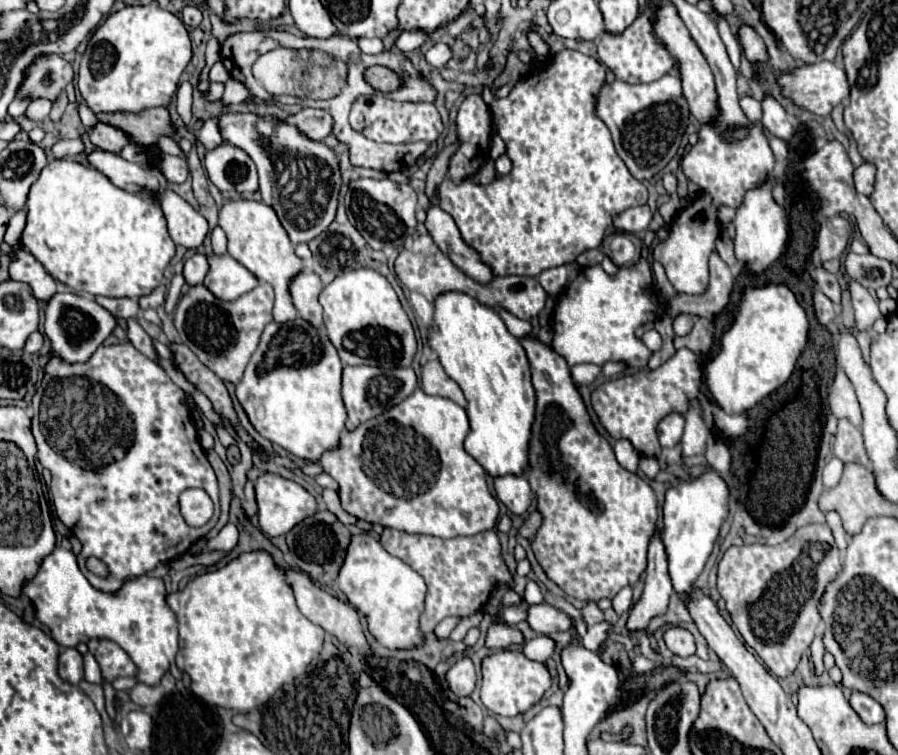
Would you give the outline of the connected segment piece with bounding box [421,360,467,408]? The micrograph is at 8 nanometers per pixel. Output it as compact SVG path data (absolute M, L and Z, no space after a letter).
M429 360L425 366L423 366L423 372L421 372L421 390L425 394L431 394L431 396L443 396L443 398L449 398L453 400L455 404L459 404L461 408L467 406L467 400L461 392L461 388L457 386L457 382L453 382L443 366L439 364L439 360Z

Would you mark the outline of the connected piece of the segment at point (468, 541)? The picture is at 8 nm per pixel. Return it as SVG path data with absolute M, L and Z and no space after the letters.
M385 528L379 542L389 554L401 558L427 582L425 610L419 620L419 628L423 634L431 634L433 628L447 616L467 618L479 612L479 608L489 602L499 582L513 586L513 576L501 556L501 544L493 530L485 534L475 534L473 538L443 540L435 536L405 534L393 528Z

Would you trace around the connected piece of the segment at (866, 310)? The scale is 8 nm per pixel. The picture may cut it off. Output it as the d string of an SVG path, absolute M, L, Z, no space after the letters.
M857 280L849 282L849 292L851 292L851 302L855 308L855 330L859 332L867 332L873 322L881 316L877 302L873 300L873 296L869 294L867 288L863 288Z

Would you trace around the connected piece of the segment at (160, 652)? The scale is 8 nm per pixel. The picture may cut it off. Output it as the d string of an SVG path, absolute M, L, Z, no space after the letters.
M55 548L53 554L49 554L49 558L45 558L45 562L41 564L37 576L31 582L27 582L27 586L23 588L23 594L33 602L37 620L41 624L45 624L51 630L51 638L59 646L63 646L63 650L59 654L59 676L65 682L69 682L69 684L79 684L79 680L83 678L83 658L75 650L75 646L81 644L81 642L89 642L93 638L113 640L115 644L119 644L131 656L131 660L139 668L139 674L133 676L133 678L117 678L117 680L113 680L113 688L115 690L131 690L137 682L147 684L147 686L157 686L161 682L161 678L167 674L169 666L175 662L175 654L179 650L177 620L175 620L175 614L165 604L165 594L167 592L165 592L165 584L163 584L161 578L139 576L137 580L125 582L115 592L103 592L103 590L99 590L99 588L89 584L89 580L79 570L77 558L75 558L73 552L69 552L65 548Z

